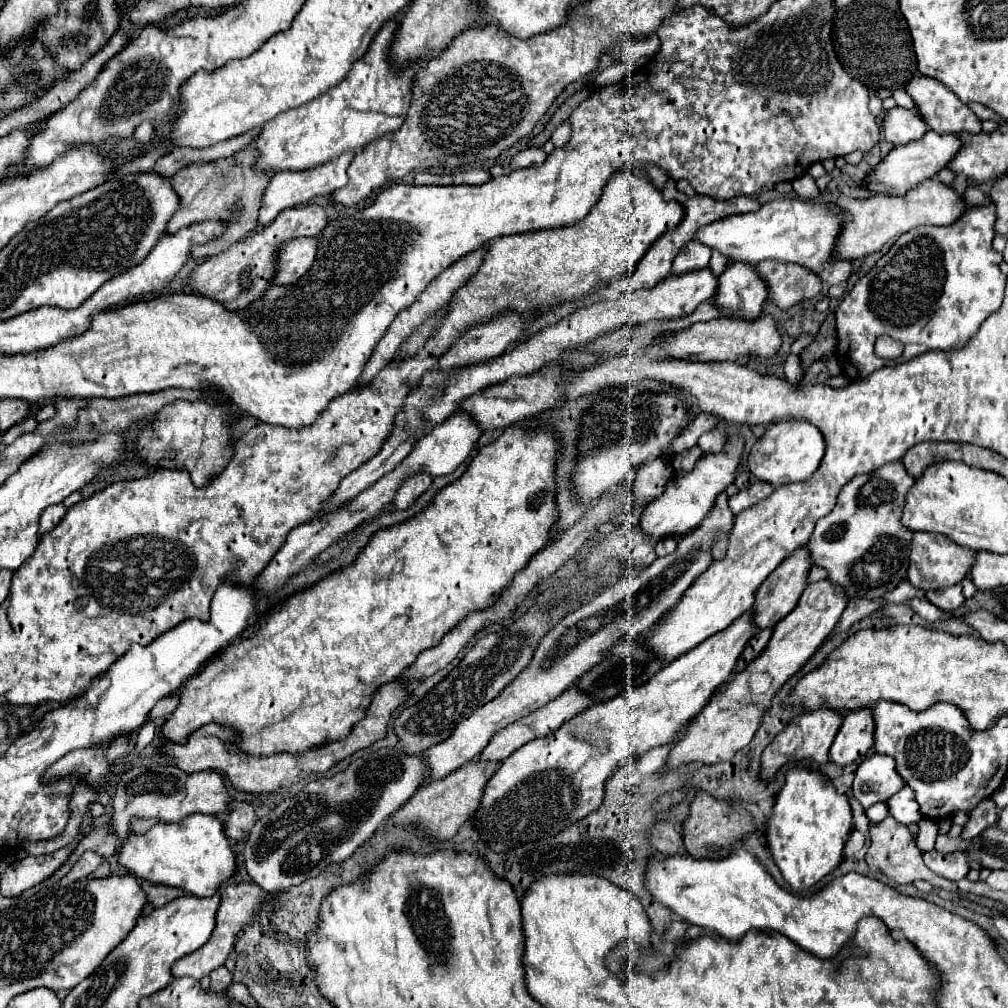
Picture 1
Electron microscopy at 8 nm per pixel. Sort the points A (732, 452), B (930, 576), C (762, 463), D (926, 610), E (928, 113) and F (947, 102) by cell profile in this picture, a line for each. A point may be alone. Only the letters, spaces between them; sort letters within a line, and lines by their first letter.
A
B
C
D
E F

